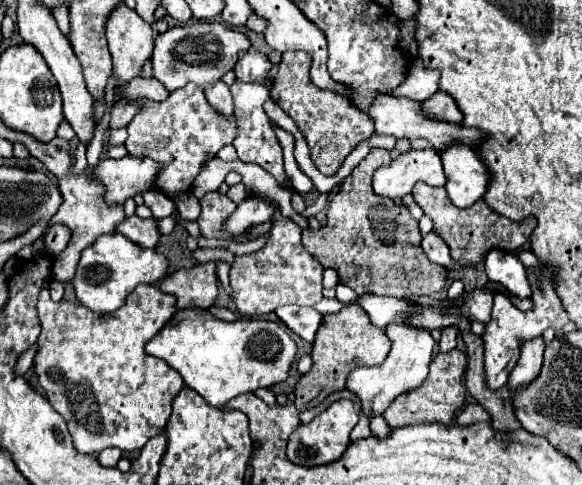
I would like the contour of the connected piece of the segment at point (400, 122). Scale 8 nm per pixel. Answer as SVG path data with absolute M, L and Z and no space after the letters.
M378 92L374 96L370 108L366 110L366 114L374 120L376 134L380 134L380 136L394 136L394 138L406 138L406 140L424 138L438 150L444 150L444 144L450 142L450 140L460 140L466 146L474 146L482 138L482 132L476 130L476 128L464 128L462 124L430 120L430 118L422 116L418 108L420 108L420 102L414 102L414 100L408 100L408 98L394 98L394 96Z

